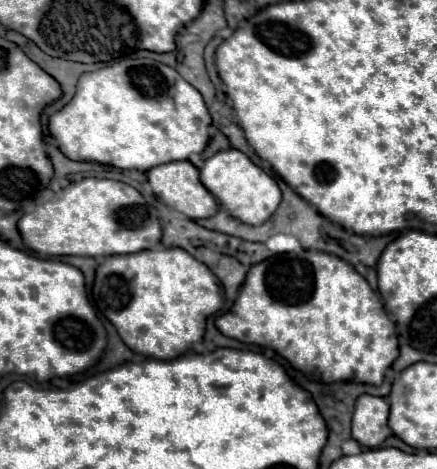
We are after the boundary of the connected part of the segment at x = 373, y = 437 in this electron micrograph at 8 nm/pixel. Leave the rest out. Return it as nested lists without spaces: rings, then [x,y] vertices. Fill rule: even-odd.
[[[362,394],[356,400],[356,410],[352,416],[352,438],[368,448],[380,446],[392,434],[388,414],[390,406],[386,398]]]

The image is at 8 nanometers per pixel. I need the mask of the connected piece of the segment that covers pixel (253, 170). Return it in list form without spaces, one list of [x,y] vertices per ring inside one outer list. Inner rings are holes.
[[[236,148],[220,150],[212,158],[208,158],[200,168],[200,180],[208,188],[208,192],[212,192],[212,196],[220,202],[220,206],[224,206],[234,218],[246,224],[266,222],[282,200],[282,192],[276,180]]]

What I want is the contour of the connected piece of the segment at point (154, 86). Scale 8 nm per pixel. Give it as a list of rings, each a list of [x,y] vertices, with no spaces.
[[[150,58],[120,60],[96,72],[82,74],[72,102],[50,118],[50,132],[58,148],[70,160],[98,162],[140,172],[148,172],[158,164],[188,160],[190,154],[200,154],[208,144],[208,128],[210,114],[202,94],[190,86],[174,68]]]

